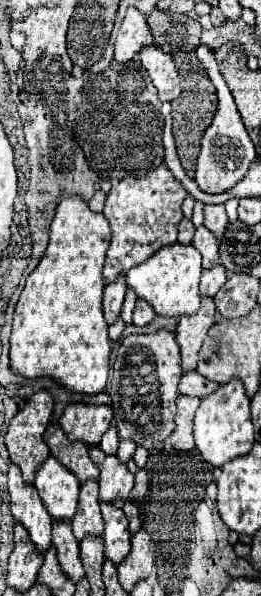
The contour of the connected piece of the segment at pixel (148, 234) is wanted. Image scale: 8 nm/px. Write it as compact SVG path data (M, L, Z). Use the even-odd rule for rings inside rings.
M154 168L146 176L124 178L114 184L102 210L114 230L102 270L104 284L126 274L132 266L150 258L158 248L176 242L178 224L182 220L182 202L186 196L188 192L168 168Z

